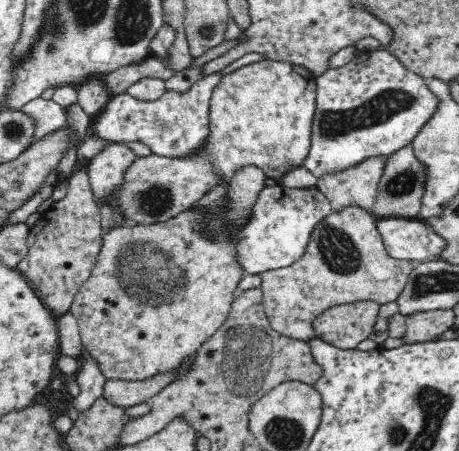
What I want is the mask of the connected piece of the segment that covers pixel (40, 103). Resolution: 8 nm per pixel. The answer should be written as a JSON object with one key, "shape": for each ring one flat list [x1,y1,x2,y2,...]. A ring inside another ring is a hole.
{"shape":[[41,97,35,98,35,100,27,102,21,111,34,124,34,131,27,149,33,144,41,142,47,134,55,134,55,132,59,132,59,130,68,126,65,108,53,100,45,100]]}

